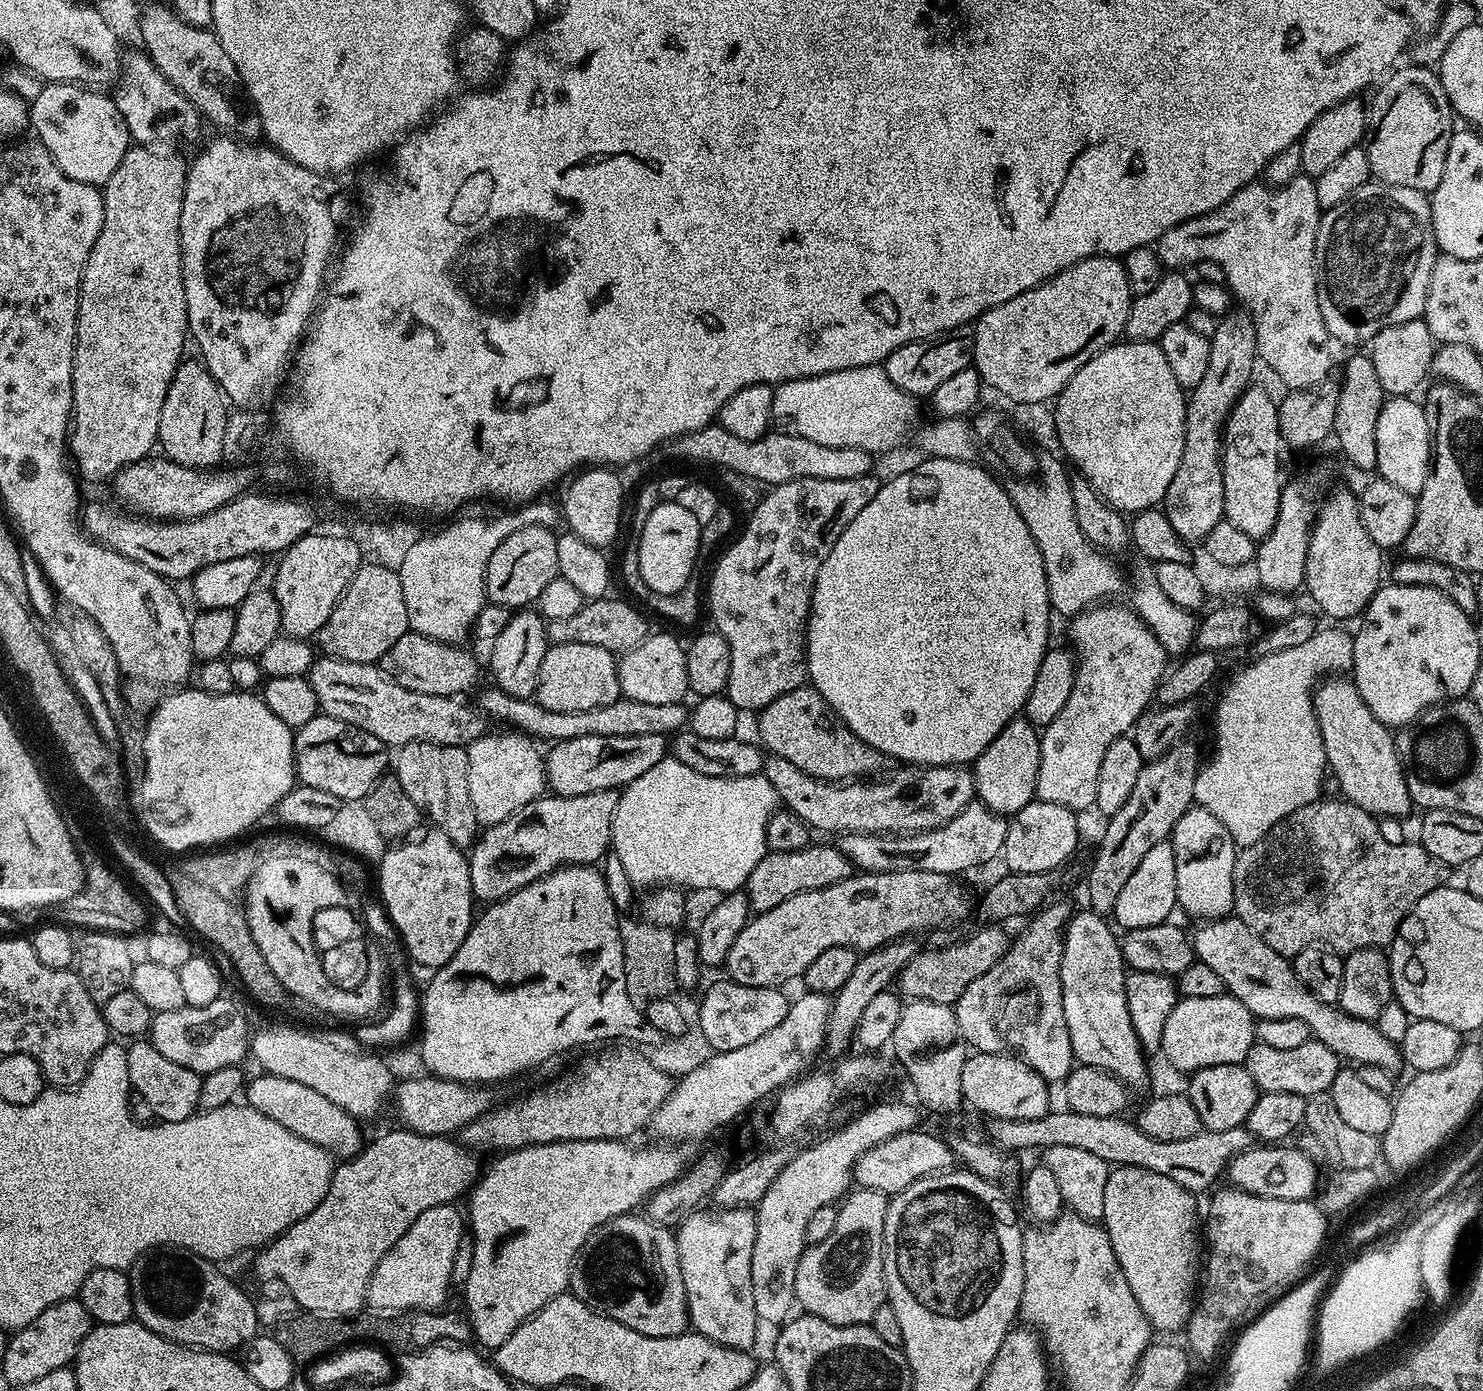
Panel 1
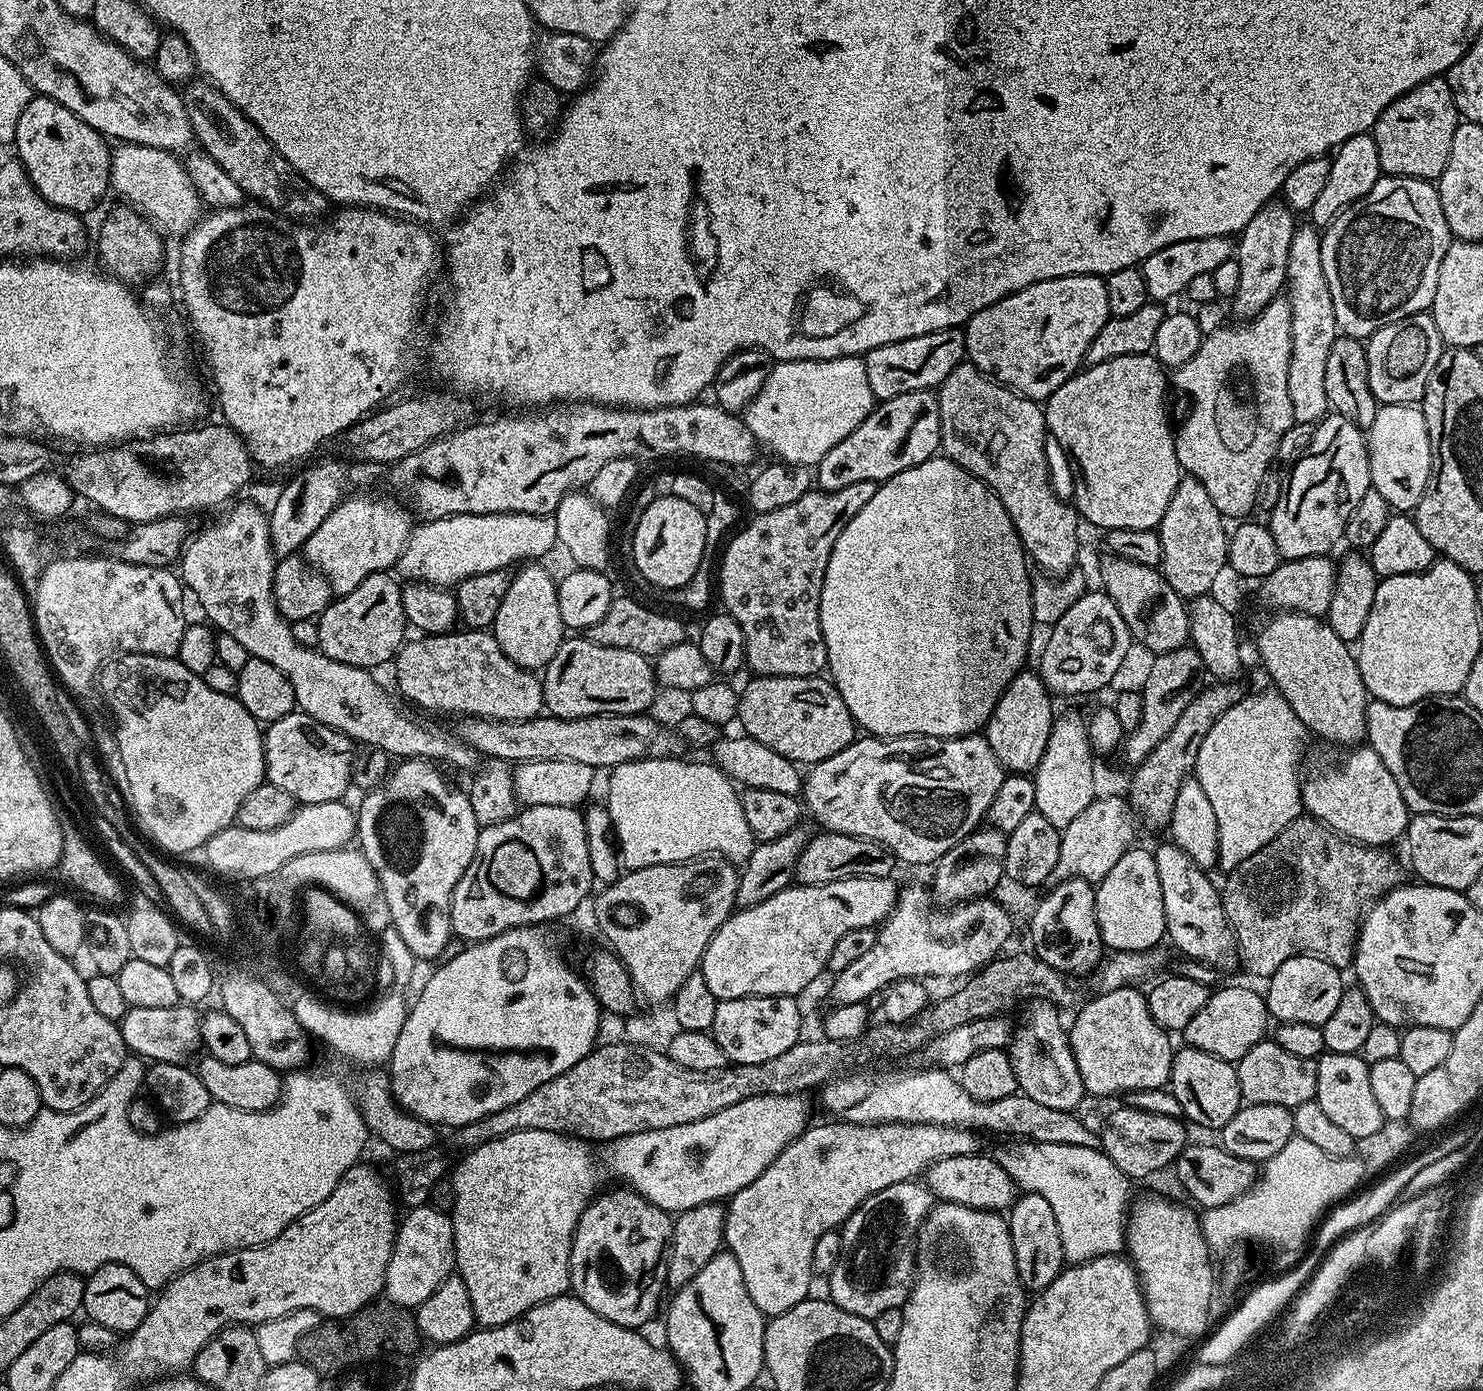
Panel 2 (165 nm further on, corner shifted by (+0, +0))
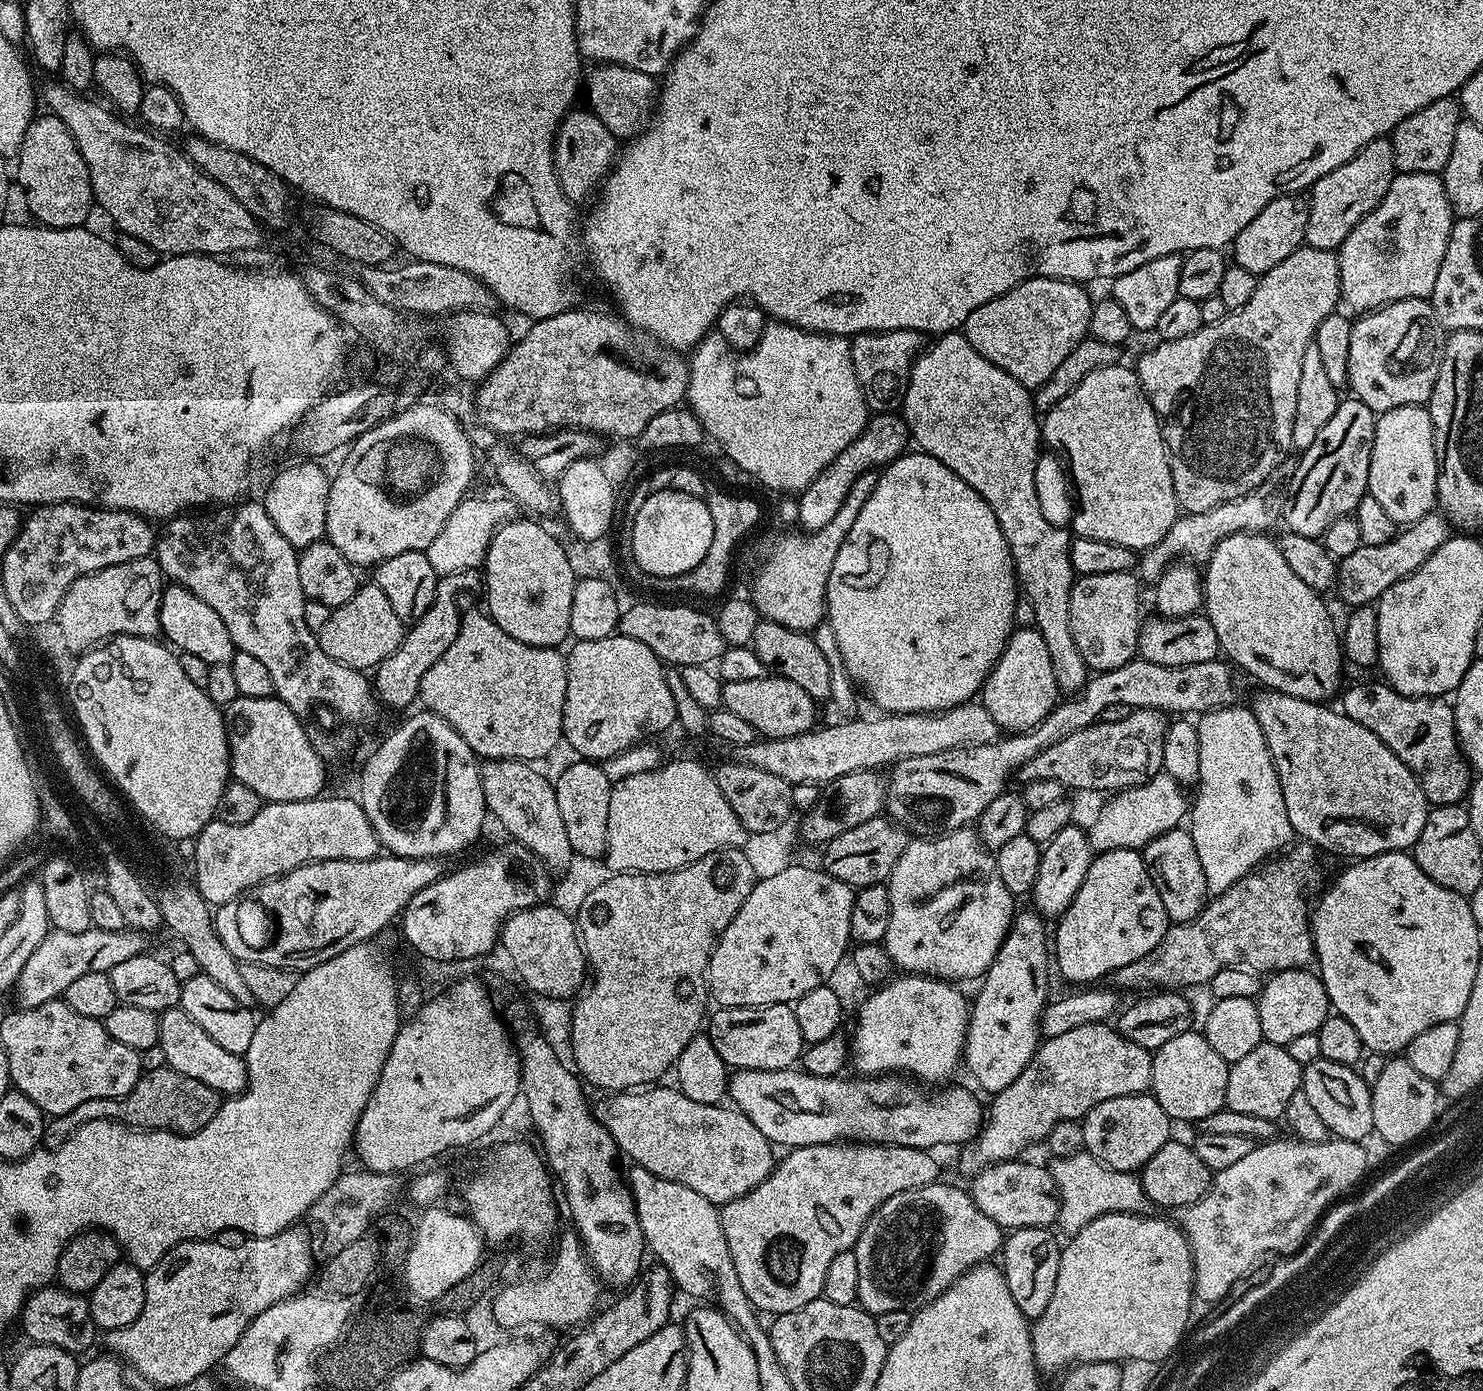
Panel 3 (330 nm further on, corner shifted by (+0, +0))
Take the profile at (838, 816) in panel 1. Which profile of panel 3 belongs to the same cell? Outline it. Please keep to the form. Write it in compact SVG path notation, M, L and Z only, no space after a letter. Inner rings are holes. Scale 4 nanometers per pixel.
M1133 658L1130 662L1126 662L1126 666L1118 666L1114 670L1109 672L1097 672L1089 675L1088 681L1085 682L1083 688L1079 689L1077 700L1065 699L1063 702L1057 703L1050 714L1046 714L1046 718L1042 718L1042 722L1037 724L1035 729L1031 732L1025 732L1023 734L1008 734L1003 738L997 738L989 742L989 744L979 744L973 748L955 748L954 750L942 750L938 754L926 754L925 756L915 756L914 758L906 758L905 760L898 760L895 764L891 765L890 772L892 772L892 780L890 776L890 787L888 790L888 798L886 801L886 812L891 819L895 820L905 832L911 834L916 838L927 838L930 836L939 836L941 832L953 832L956 828L962 828L965 826L975 825L976 821L980 819L982 810L986 810L986 806L990 806L990 802L994 798L998 798L1009 787L1008 775L1015 773L1019 768L1026 763L1030 758L1034 758L1034 754L1038 754L1042 750L1046 750L1046 746L1054 746L1054 742L1062 742L1062 738L1066 738L1070 734L1074 734L1078 730L1090 727L1091 724L1097 723L1103 717L1104 712L1108 708L1116 707L1119 704L1126 706L1131 710L1138 708L1154 708L1159 712L1165 714L1192 714L1188 712L1196 712L1195 714L1203 714L1205 712L1212 712L1215 708L1227 708L1235 705L1236 700L1236 680L1232 677L1233 669L1229 667L1223 659L1217 658L1210 662L1194 662L1190 666L1158 666L1154 662L1143 658Z

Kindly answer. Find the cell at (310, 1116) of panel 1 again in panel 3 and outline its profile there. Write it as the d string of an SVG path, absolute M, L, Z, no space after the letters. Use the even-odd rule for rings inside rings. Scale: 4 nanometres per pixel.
M177 1006L167 1008L159 1013L160 1043L158 1052L164 1055L163 1063L186 1078L194 1078L194 1082L202 1082L202 1086L210 1086L210 1090L219 1092L221 1097L239 1096L248 1086L250 1068L244 1056L230 1054L230 1050L218 1046L198 1022L189 1020L183 1008Z

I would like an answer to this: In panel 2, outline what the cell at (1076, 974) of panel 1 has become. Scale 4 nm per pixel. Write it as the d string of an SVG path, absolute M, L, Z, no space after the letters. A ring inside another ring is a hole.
M1082 878L1062 880L1051 885L1053 888L1041 898L1032 912L1032 944L1034 954L1052 968L1059 968L1065 974L1088 972L1091 968L1099 969L1106 956L1104 940L1098 930L1096 917L1096 889L1092 883Z

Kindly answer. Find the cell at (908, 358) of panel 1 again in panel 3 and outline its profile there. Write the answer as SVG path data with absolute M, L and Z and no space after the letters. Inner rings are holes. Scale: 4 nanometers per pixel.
M914 330L860 332L857 336L851 337L850 343L854 374L858 378L858 386L869 409L876 414L899 409L904 402L904 391L912 373L912 363L925 347L925 333Z

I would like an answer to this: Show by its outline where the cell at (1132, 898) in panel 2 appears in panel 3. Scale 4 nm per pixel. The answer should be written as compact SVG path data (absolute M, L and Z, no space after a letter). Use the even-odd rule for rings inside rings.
M1119 848L1093 855L1090 870L1086 870L1086 878L1082 878L1082 886L1078 886L1078 894L1074 894L1070 906L1060 913L1055 924L1055 967L1056 964L1060 967L1061 974L1072 986L1088 986L1101 981L1098 979L1102 976L1109 977L1122 966L1130 966L1130 962L1138 962L1138 958L1150 954L1150 950L1159 948L1170 921L1152 875L1144 865L1143 855L1134 848Z

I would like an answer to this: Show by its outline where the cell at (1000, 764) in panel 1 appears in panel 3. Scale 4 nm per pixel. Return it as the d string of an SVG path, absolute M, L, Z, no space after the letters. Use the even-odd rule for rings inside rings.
M1017 627L984 682L984 709L994 718L997 729L1008 734L1023 734L1033 731L1056 707L1061 696L1062 689L1056 685L1054 666L1050 663L1046 642L1042 642L1042 634L1035 627Z

